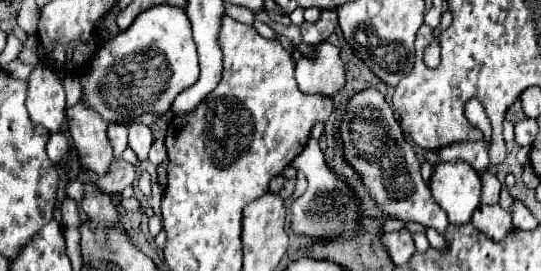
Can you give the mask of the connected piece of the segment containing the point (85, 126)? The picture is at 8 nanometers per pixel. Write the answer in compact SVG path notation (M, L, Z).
M77 103L67 107L67 125L83 167L95 171L97 175L109 173L115 157L105 133L107 123L99 119L99 113L91 111L83 103Z

